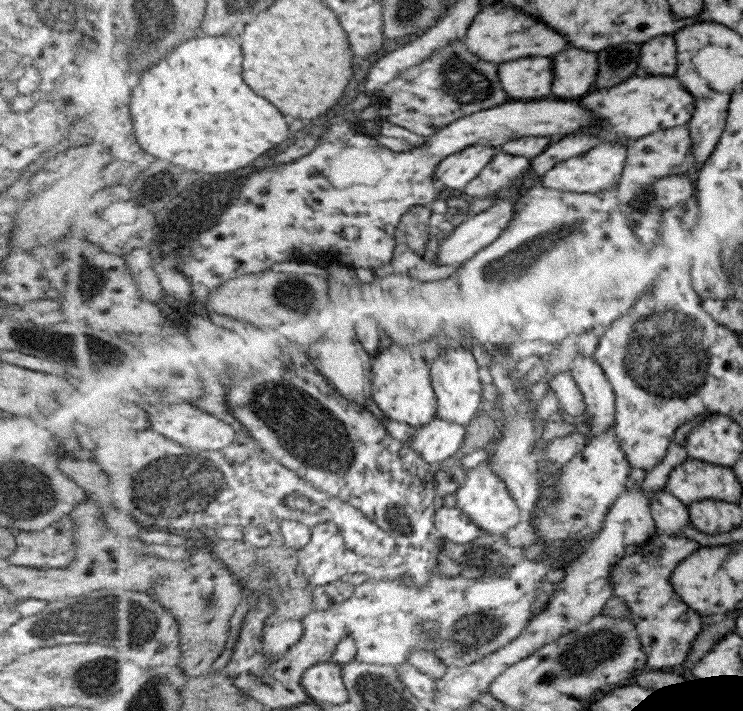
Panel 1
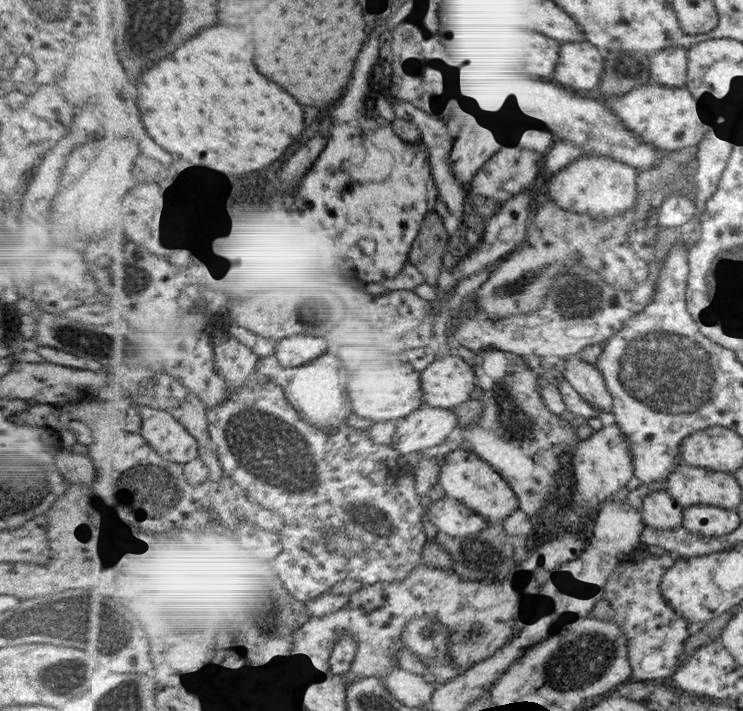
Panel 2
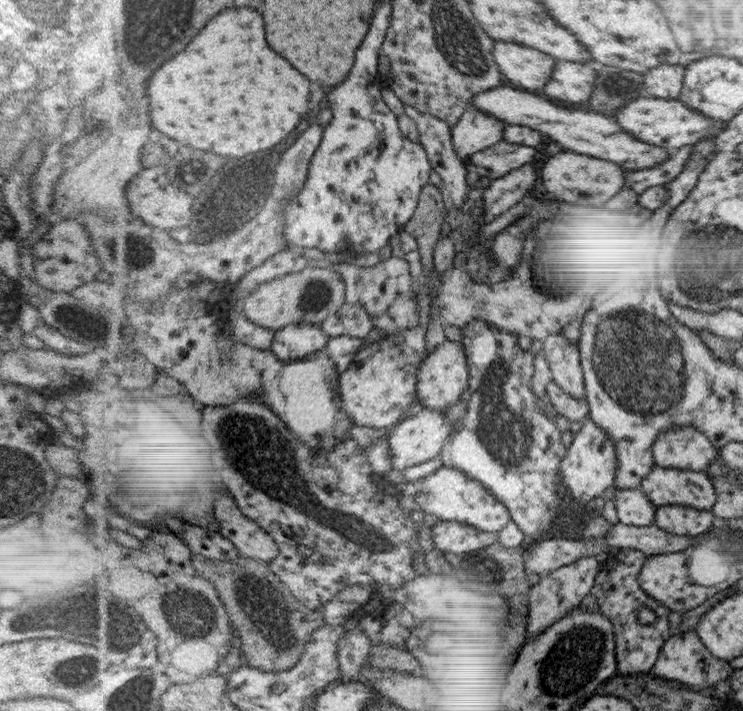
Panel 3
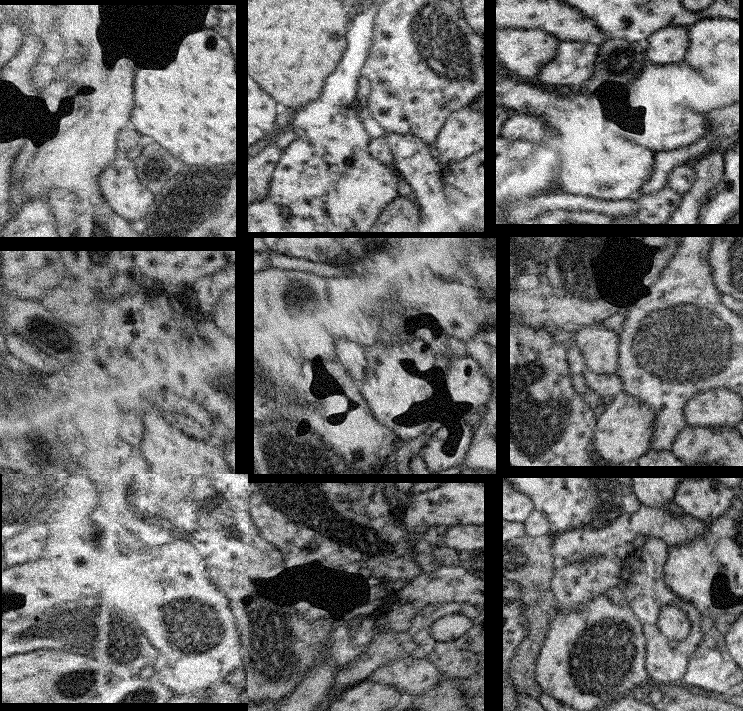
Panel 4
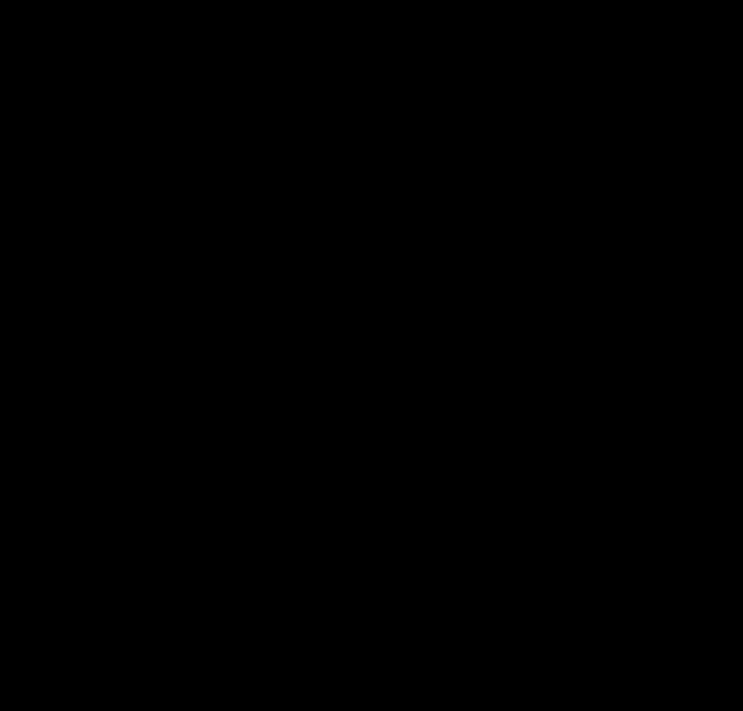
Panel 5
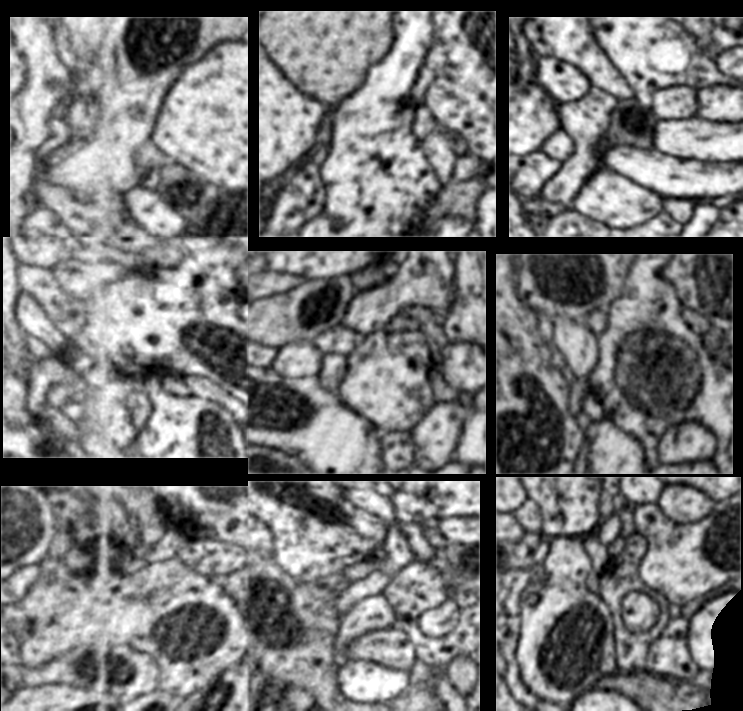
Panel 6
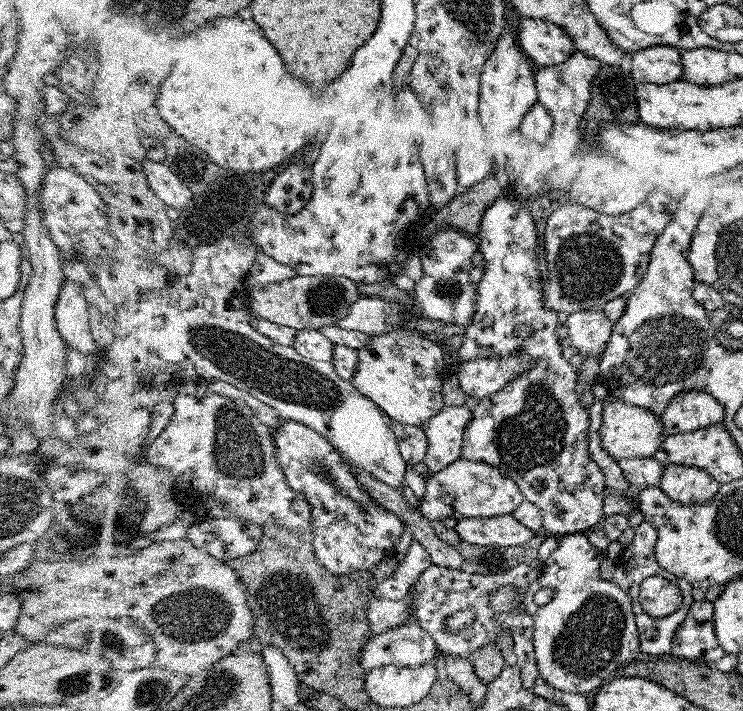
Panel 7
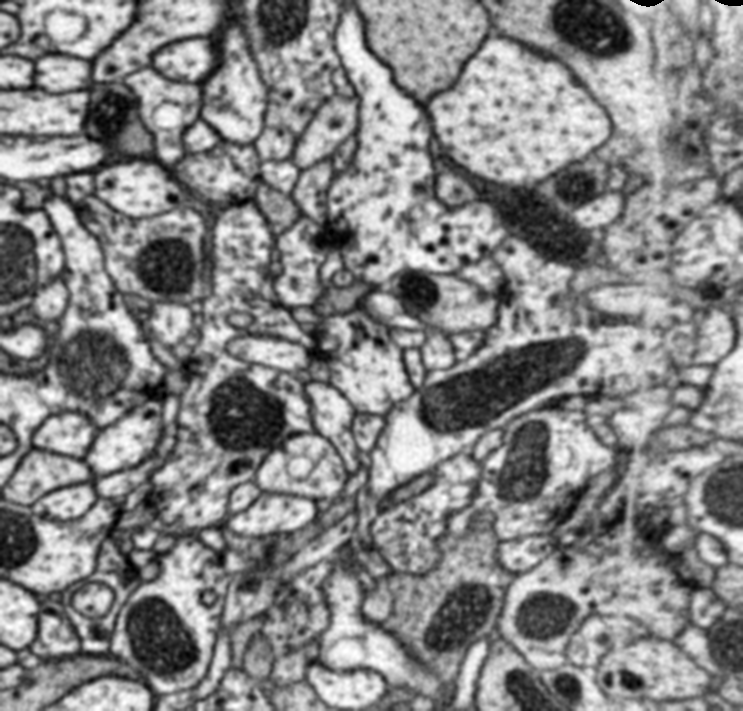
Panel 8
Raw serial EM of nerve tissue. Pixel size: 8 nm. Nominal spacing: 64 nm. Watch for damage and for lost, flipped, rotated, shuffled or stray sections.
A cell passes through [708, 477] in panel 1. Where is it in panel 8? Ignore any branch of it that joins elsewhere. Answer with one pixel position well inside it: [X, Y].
[40, 472]

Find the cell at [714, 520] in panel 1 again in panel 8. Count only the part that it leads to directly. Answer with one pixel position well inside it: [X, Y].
[71, 502]

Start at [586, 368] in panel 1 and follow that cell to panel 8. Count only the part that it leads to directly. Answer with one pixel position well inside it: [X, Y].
[169, 321]

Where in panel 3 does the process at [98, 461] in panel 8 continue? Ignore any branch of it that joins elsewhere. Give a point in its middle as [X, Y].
[592, 464]

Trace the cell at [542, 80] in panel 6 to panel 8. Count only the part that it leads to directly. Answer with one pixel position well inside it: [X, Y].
[186, 62]

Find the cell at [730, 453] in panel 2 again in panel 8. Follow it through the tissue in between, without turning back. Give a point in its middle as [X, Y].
[68, 434]

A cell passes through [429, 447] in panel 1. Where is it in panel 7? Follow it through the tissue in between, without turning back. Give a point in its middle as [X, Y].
[446, 437]

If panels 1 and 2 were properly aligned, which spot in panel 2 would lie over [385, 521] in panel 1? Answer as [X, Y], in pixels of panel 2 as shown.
[362, 524]

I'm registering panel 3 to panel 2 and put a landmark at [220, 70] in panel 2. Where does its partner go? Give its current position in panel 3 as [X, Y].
[231, 51]

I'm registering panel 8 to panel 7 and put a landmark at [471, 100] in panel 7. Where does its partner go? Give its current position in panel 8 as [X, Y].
[274, 120]

